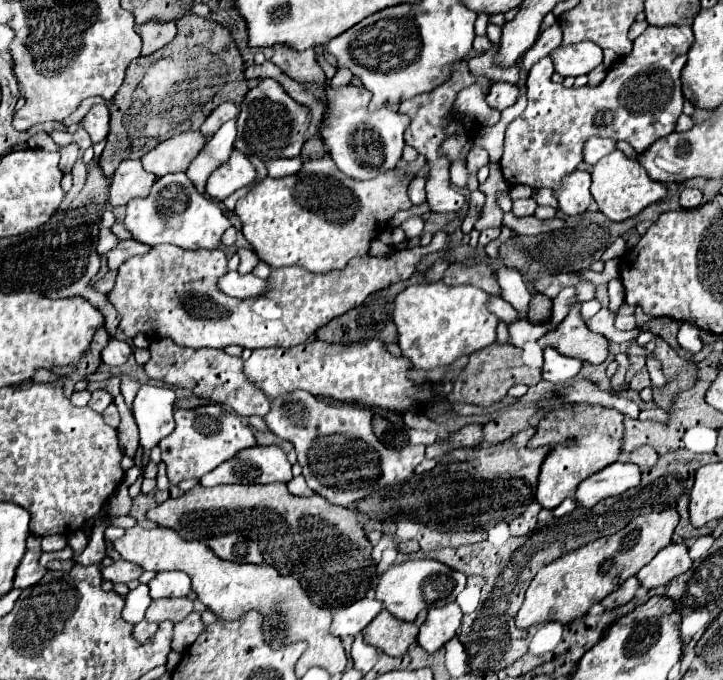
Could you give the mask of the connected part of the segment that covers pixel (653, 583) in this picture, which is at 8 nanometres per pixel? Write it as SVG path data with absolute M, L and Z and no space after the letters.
M670 543L658 551L658 555L644 565L636 577L648 589L670 583L674 577L686 573L692 567L692 559L688 557L688 547L684 543Z

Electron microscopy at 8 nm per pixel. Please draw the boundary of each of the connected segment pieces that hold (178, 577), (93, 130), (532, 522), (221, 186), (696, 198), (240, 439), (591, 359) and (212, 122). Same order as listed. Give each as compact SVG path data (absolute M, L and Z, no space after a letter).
M166 571L158 573L150 583L150 597L160 599L160 597L186 597L192 591L190 577L182 571Z
M94 105L88 115L84 117L84 127L88 131L88 135L92 137L92 143L100 143L108 137L108 131L110 131L110 125L108 125L110 117L108 117L108 109L106 105Z
M532 503L522 515L518 515L516 519L512 519L510 521L512 535L526 535L526 533L530 533L536 527L536 517L538 517L540 509L542 507L538 503Z
M234 151L232 157L208 177L206 193L212 199L224 201L234 191L238 191L242 187L248 187L254 181L256 181L256 169L254 169L254 165L246 159L244 153Z
M684 189L680 193L680 205L684 209L694 209L694 207L702 205L702 191L700 189Z
M218 403L202 405L196 409L176 409L174 421L176 421L176 429L158 443L172 485L178 485L180 481L192 477L200 479L206 473L210 473L214 467L222 465L226 459L232 459L242 449L250 449L258 445L250 427L246 427L236 413L224 411L224 407Z
M578 305L572 307L568 317L552 335L540 337L538 345L542 349L554 347L566 357L576 357L588 363L602 363L608 355L608 339L584 325L584 321L578 317Z
M224 101L224 103L220 103L220 105L206 117L206 121L202 123L200 131L202 131L204 135L214 135L214 133L220 129L222 123L226 123L228 119L236 119L236 117L238 117L238 107L236 107L232 101Z

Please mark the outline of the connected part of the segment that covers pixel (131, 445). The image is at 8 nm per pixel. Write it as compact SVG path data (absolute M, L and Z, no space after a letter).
M118 395L114 397L114 403L120 411L120 427L118 427L118 439L120 439L120 447L122 451L128 455L128 457L134 457L136 451L138 451L138 427L136 427L136 421L134 421L134 415L132 411L126 407L124 403L124 397Z

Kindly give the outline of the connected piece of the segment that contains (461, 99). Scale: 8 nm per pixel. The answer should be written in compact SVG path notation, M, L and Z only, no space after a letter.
M474 83L466 89L462 89L452 105L452 115L454 117L472 117L480 125L496 125L500 121L500 111L488 107L486 103L486 93L482 85Z

